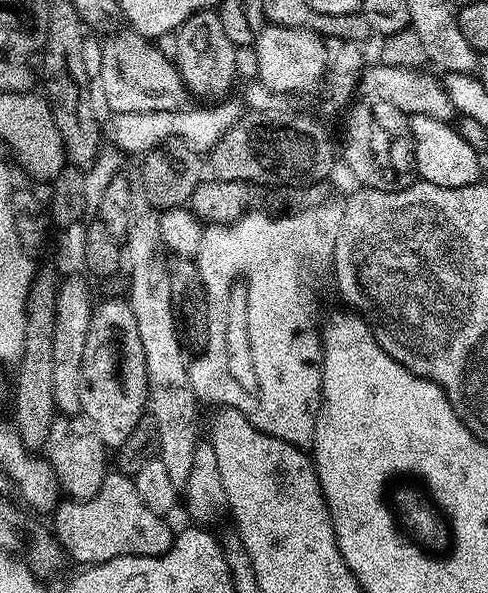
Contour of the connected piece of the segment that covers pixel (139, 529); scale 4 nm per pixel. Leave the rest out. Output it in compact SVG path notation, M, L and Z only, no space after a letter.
M117 471L107 472L104 483L100 483L100 491L96 491L96 495L92 495L83 501L76 501L73 499L63 500L61 504L59 504L58 508L54 510L52 520L54 520L54 525L52 524L52 532L54 536L58 538L58 543L62 546L65 556L67 558L75 557L75 559L79 561L77 564L82 567L88 565L99 565L113 557L163 557L174 545L174 539L176 536L175 530L170 530L170 525L166 522L169 520L167 520L163 514L157 513L156 511L148 511L148 507L144 507L144 499L140 499L140 495L136 491L133 480Z

